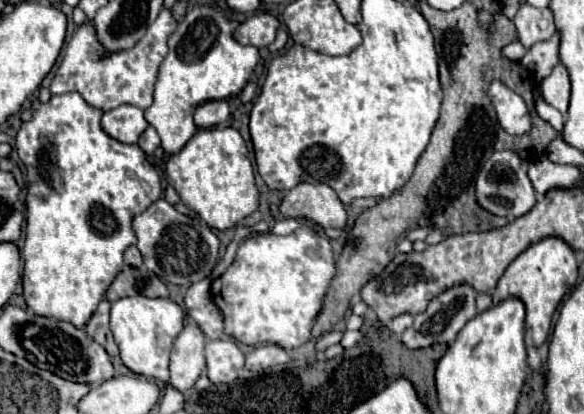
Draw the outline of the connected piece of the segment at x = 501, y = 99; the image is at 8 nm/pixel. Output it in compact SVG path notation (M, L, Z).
M493 80L491 88L489 88L489 96L497 110L499 124L503 126L505 132L509 132L513 136L521 136L531 130L531 116L519 94L509 90L499 80Z

